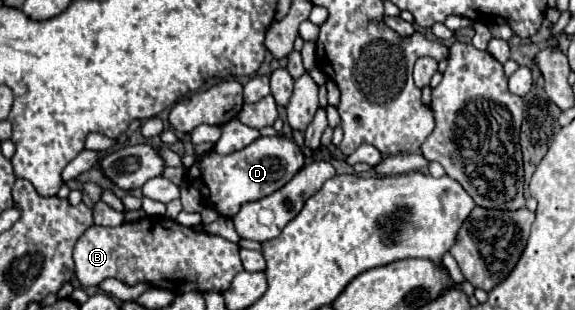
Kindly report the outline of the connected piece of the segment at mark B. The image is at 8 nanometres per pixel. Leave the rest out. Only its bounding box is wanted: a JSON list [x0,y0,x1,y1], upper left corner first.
[73,216,243,294]

